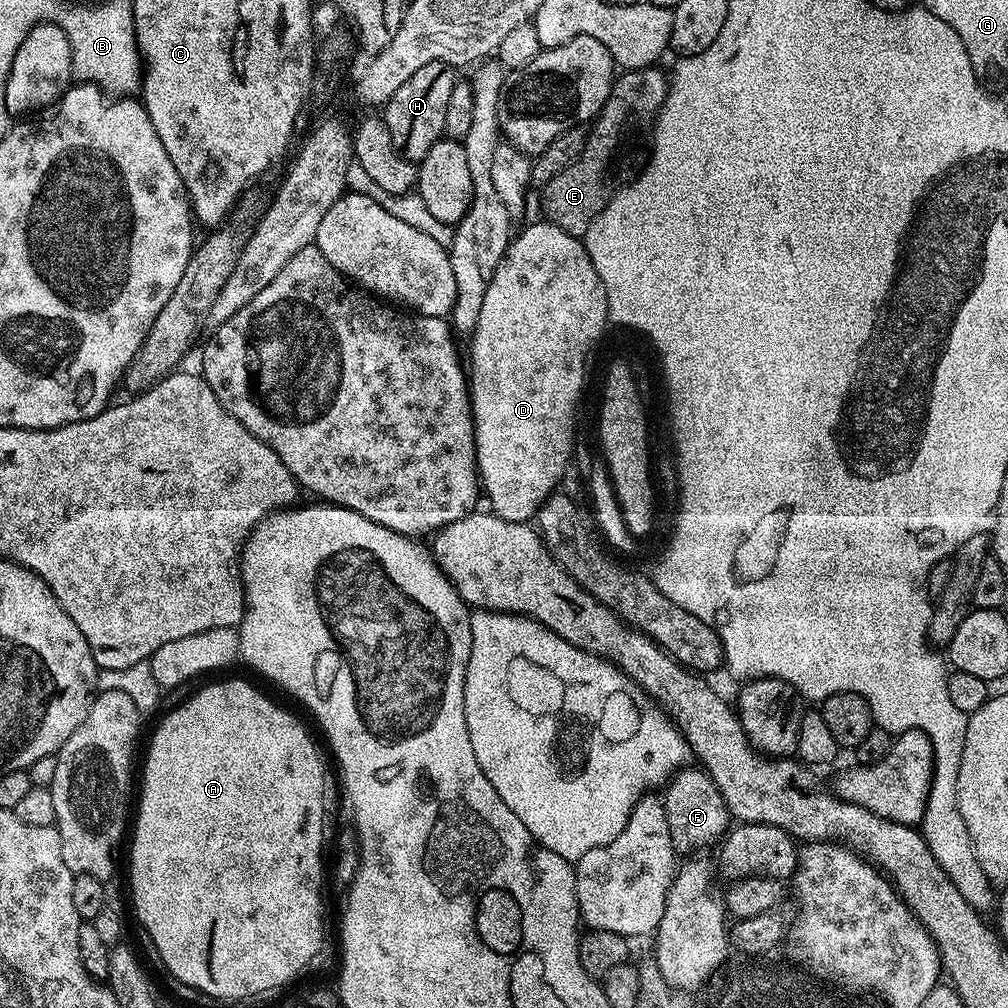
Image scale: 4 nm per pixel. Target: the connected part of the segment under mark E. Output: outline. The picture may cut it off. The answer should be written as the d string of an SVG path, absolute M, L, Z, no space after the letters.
M656 66L633 68L621 71L615 77L612 93L608 95L608 101L605 102L604 109L600 111L600 115L596 117L591 125L591 128L593 127L592 132L590 128L587 133L582 154L578 154L578 158L574 162L570 162L570 166L566 166L566 170L562 170L562 174L550 178L550 182L543 185L544 212L548 215L545 216L547 223L566 230L566 234L583 238L590 222L594 222L594 218L616 195L618 191L616 179L620 176L620 168L622 171L628 172L631 168L642 170L648 165L650 155L649 137L651 137L652 130L656 126L656 115L659 114L660 108L664 105L670 83L669 77L665 73L663 76L658 69L659 67Z

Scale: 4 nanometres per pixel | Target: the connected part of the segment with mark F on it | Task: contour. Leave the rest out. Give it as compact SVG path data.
M699 766L681 768L663 789L662 799L668 815L672 847L677 853L696 854L701 850L708 850L704 848L710 847L712 843L715 845L729 831L730 817L726 802L716 783Z

